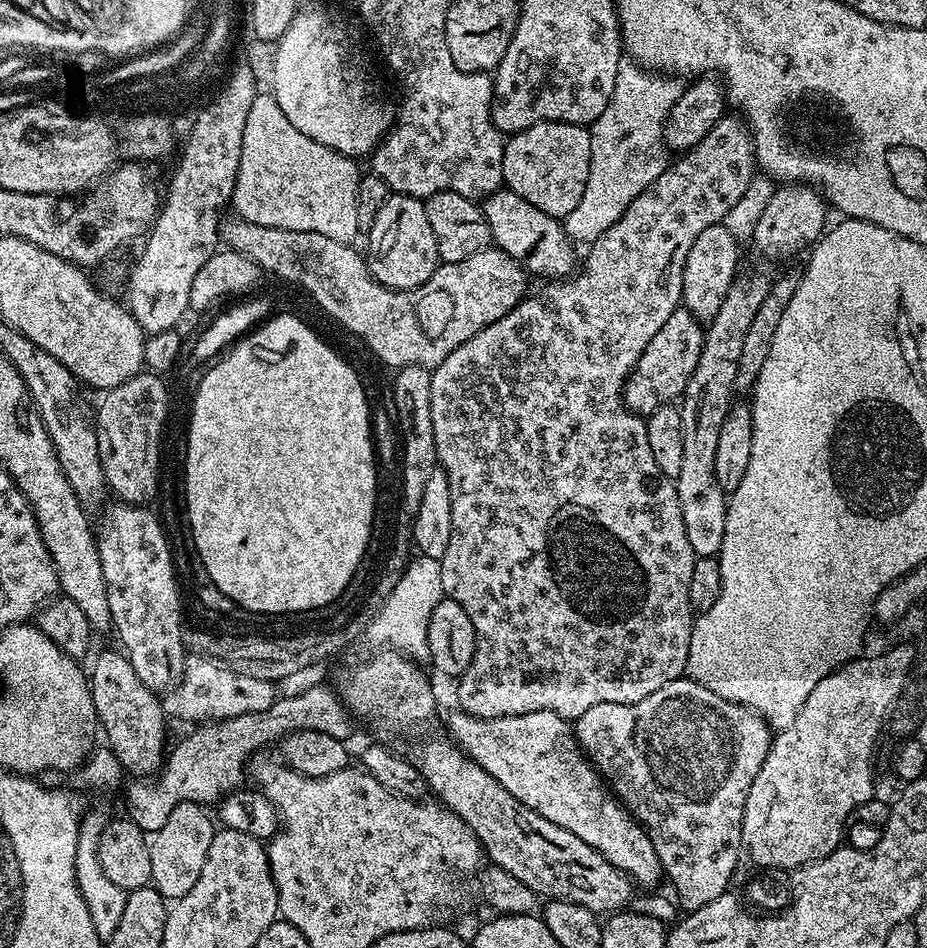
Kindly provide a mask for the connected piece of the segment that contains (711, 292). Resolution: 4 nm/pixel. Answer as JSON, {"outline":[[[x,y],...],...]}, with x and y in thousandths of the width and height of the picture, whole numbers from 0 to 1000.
{"outline":[[[779,234],[770,238],[762,238],[762,243],[757,243],[757,247],[753,247],[749,259],[744,259],[744,269],[740,272],[740,285],[736,289],[736,310],[734,314],[737,324],[741,325],[744,331],[749,331],[752,338],[763,340],[770,335],[770,331],[775,331],[775,323],[779,323],[779,314],[783,314],[790,296],[796,290],[794,282],[798,278],[797,261],[799,262],[799,258],[796,256],[794,249]]]}

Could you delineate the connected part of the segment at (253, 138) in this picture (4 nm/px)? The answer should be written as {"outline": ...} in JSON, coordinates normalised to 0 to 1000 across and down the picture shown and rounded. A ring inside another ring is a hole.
{"outline":[[[277,99],[270,111],[270,121],[265,124],[265,141],[261,141],[261,171],[257,175],[255,199],[250,206],[249,218],[260,232],[278,238],[291,238],[304,243],[326,243],[360,251],[360,255],[380,257],[383,249],[391,245],[386,234],[386,196],[391,178],[379,165],[371,165],[339,146],[330,146],[300,112],[297,101]]]}

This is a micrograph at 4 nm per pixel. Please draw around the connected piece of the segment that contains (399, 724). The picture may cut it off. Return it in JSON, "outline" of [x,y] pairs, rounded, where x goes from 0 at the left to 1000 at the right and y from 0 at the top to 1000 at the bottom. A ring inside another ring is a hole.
{"outline":[[[410,686],[376,717],[365,725],[365,734],[376,752],[401,759],[406,772],[436,780],[435,792],[462,826],[465,839],[503,867],[518,886],[523,904],[546,922],[567,930],[579,946],[624,953],[644,964],[663,964],[676,959],[684,948],[684,934],[641,892],[632,892],[624,880],[598,871],[572,850],[563,850],[542,825],[529,821],[516,804],[502,795],[496,786],[470,765],[470,730],[450,697],[426,686]]]}

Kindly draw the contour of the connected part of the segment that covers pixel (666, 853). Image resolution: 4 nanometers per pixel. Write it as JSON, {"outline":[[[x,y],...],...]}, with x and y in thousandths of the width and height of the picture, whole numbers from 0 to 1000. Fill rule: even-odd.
{"outline":[[[735,715],[727,719],[718,719],[718,724],[714,724],[714,728],[706,728],[706,732],[693,736],[693,741],[687,743],[649,741],[645,745],[636,745],[636,749],[632,749],[632,753],[628,753],[620,759],[619,771],[630,796],[654,824],[655,830],[659,832],[665,843],[694,869],[701,888],[706,888],[710,909],[714,914],[718,928],[729,936],[727,945],[736,958],[736,953],[738,953],[737,961],[744,963],[753,960],[757,956],[762,956],[762,951],[770,951],[770,947],[786,940],[789,932],[785,931],[789,930],[790,923],[794,920],[794,910],[800,907],[798,872],[803,866],[805,838],[809,838],[809,829],[813,825],[813,821],[818,821],[818,812],[822,812],[822,804],[826,804],[826,795],[833,786],[834,773],[831,771],[828,763],[812,747],[787,741],[783,736],[770,732],[770,728],[762,728],[762,724],[749,719],[745,715]]]}

